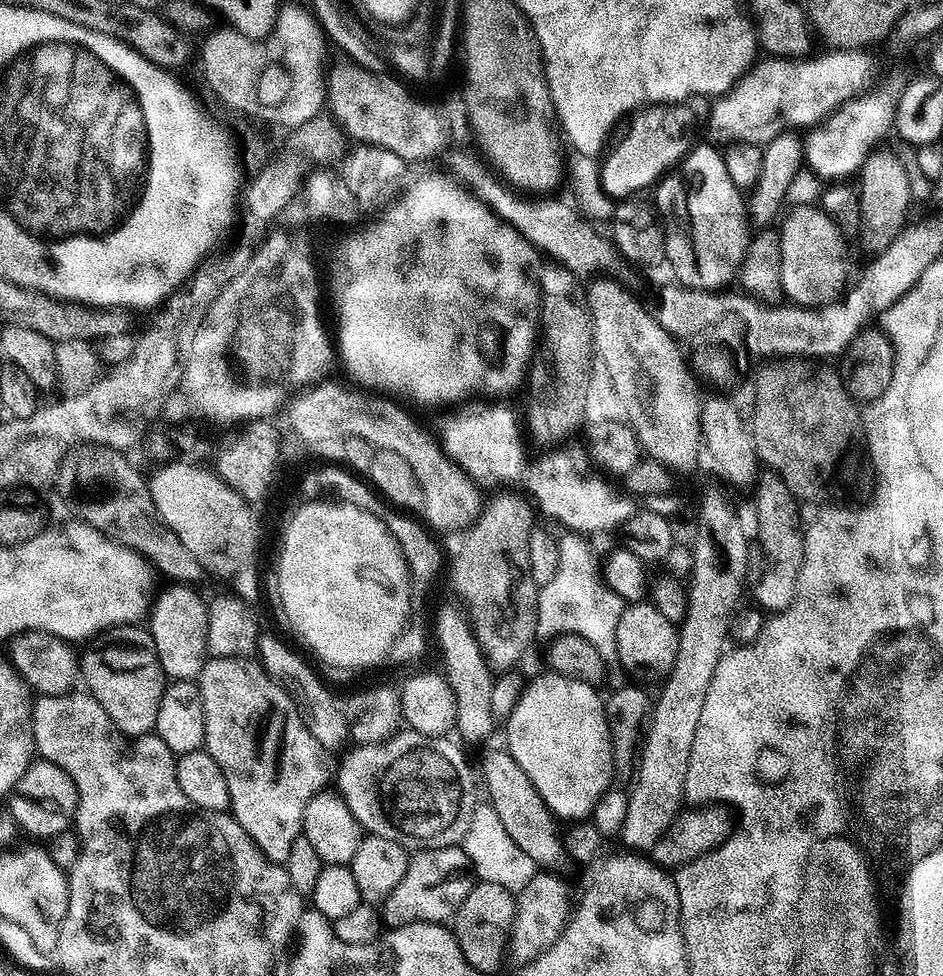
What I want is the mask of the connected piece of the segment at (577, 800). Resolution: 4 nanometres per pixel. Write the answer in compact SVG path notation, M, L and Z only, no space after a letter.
M551 670L545 673L545 676L536 676L525 683L518 706L514 706L508 716L506 751L514 758L514 762L518 762L518 766L522 766L522 770L526 770L530 782L534 782L538 794L542 794L553 816L564 822L584 822L591 817L598 798L602 798L604 791L614 784L612 743L604 713L604 700L591 684L560 676Z

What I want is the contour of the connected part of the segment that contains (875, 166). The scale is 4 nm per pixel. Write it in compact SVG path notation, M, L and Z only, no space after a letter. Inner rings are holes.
M874 150L864 160L858 173L860 184L858 183L857 196L861 225L856 244L866 253L866 256L881 253L904 228L908 220L906 212L912 194L911 180L905 164L903 165L892 153L880 151Z

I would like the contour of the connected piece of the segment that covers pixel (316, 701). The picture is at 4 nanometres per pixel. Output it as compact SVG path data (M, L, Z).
M261 635L258 641L258 663L268 672L275 684L280 684L282 690L294 702L306 730L318 738L320 745L330 754L349 743L348 720L344 717L343 707L332 697L332 692L316 677L316 672L291 648L288 644L283 644L276 636Z

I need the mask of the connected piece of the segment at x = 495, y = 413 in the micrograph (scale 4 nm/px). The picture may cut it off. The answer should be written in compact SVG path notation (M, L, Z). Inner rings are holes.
M484 408L469 416L460 416L444 432L442 447L459 468L481 489L508 486L524 472L524 448L520 445L522 428L504 408Z

